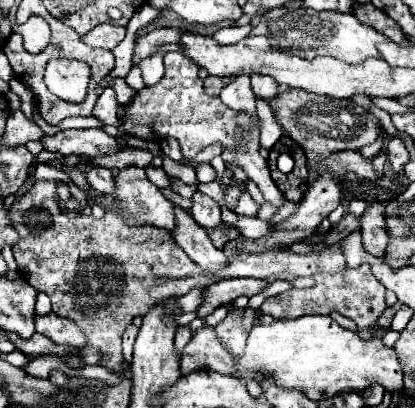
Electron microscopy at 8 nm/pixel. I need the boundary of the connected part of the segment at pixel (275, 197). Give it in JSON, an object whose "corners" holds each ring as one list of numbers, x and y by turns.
{"corners":[[254,128,254,132,250,136,242,136,242,144,238,144,238,152,226,152,226,150,222,152,222,160,226,162,226,170,222,174,220,184,234,186,232,181,234,174,230,166,242,168,250,176,250,180,254,180,258,184,266,202,270,202,272,206,282,206,284,204,282,192,278,190,278,186,270,178,268,162,258,152,260,150,258,134,260,134,258,128]]}

